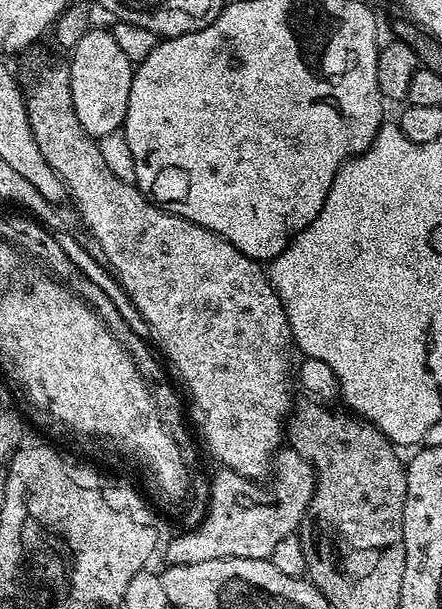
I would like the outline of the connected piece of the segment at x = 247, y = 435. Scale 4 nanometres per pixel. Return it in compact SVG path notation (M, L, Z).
M69 64L44 66L35 75L34 82L30 85L30 93L28 89L25 99L28 123L32 127L32 135L36 139L36 145L40 147L40 155L44 155L44 159L52 167L52 171L56 171L56 175L60 175L60 179L66 185L69 200L74 200L74 207L83 223L86 224L86 229L90 232L91 239L98 244L98 249L102 252L103 259L110 264L110 269L114 272L115 279L122 284L123 291L130 296L130 301L134 304L135 311L146 320L146 325L150 328L149 340L153 342L157 352L167 362L170 360L174 364L174 369L178 372L179 379L186 384L186 389L190 392L190 401L194 404L191 409L189 406L188 417L196 433L196 428L198 428L198 433L202 436L203 443L210 448L211 455L219 461L217 464L221 468L231 469L233 473L238 473L240 476L246 477L255 483L261 482L261 477L269 478L274 464L274 455L279 452L280 446L283 444L284 426L292 409L292 404L290 405L290 377L292 381L290 349L292 353L292 338L286 312L280 303L274 285L270 282L267 270L259 262L254 261L248 255L244 255L236 247L232 247L232 243L228 243L228 239L224 239L188 219L177 217L167 213L165 209L158 208L146 194L139 191L137 185L124 179L118 179L108 169L107 164L104 163L99 142L92 135L88 135L88 131L84 131L80 118L76 115L76 107L72 103Z

